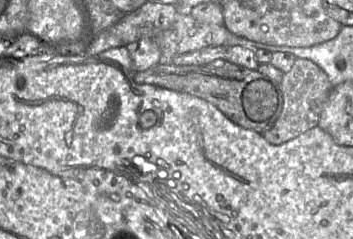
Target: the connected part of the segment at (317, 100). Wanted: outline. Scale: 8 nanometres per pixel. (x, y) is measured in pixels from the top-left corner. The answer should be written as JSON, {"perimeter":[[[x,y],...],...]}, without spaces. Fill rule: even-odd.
{"perimeter":[[[296,58],[292,68],[283,74],[279,84],[282,92],[282,111],[273,128],[262,134],[273,145],[281,145],[318,125],[320,115],[333,85],[327,74],[314,62]]]}

